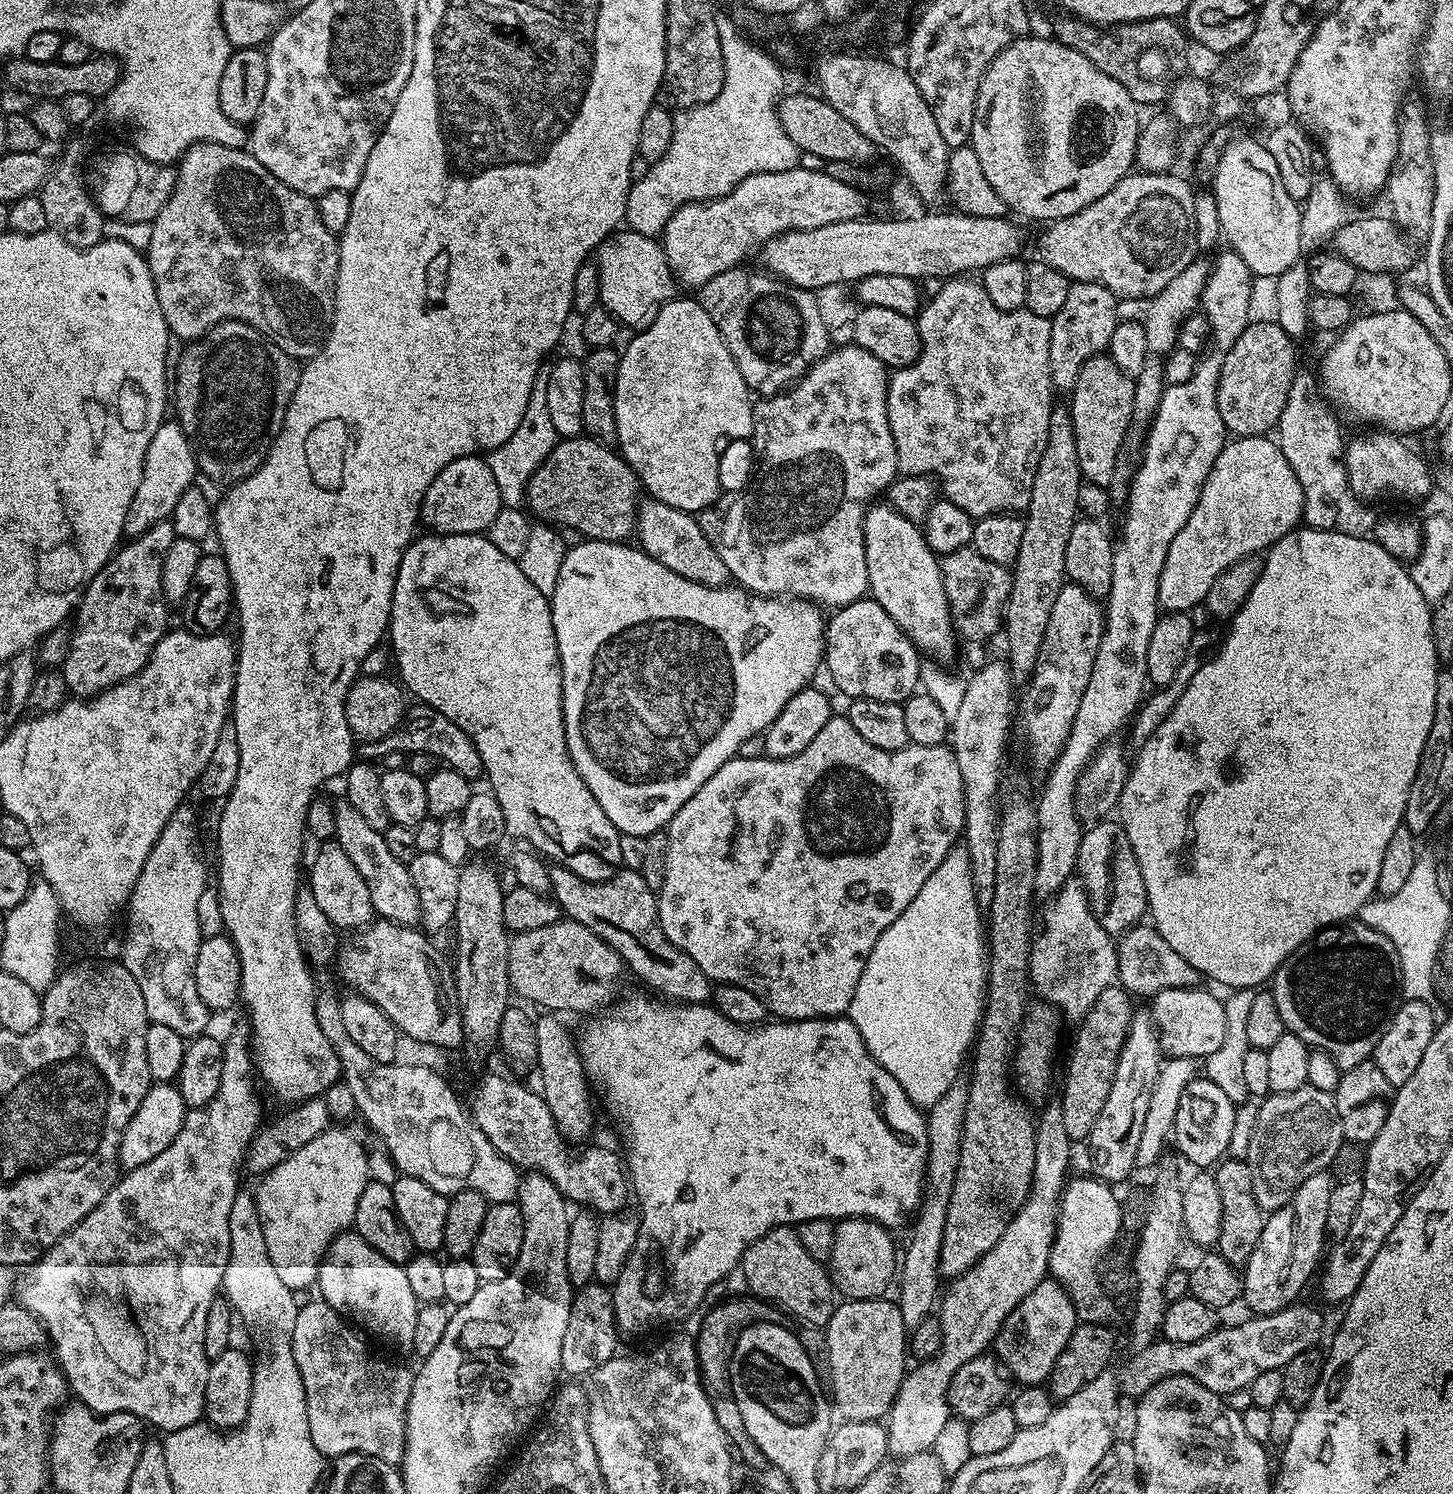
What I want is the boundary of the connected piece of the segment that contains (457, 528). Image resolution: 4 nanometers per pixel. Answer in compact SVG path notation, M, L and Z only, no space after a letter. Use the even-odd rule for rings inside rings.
M483 455L463 456L450 462L430 482L424 500L420 503L419 519L429 524L433 533L441 536L454 534L484 534L497 517L502 505L498 482L494 482L494 473L490 471L487 459Z

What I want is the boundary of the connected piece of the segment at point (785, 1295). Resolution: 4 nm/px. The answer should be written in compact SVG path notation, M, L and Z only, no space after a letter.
M795 1227L775 1228L754 1241L744 1252L742 1272L743 1268L747 1291L751 1295L808 1324L826 1326L830 1322L838 1303L838 1293L832 1287L829 1269L806 1251Z

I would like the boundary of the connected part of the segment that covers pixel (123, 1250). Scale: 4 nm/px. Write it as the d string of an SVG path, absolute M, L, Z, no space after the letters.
M240 1032L233 1034L229 1040L223 1041L224 1061L222 1062L222 1086L218 1086L218 1094L206 1106L189 1108L184 1113L182 1130L178 1130L178 1138L158 1154L158 1158L150 1158L146 1166L131 1169L128 1176L121 1175L116 1184L102 1198L102 1202L82 1222L78 1222L62 1237L54 1247L49 1248L35 1264L27 1269L28 1281L18 1288L18 1303L30 1314L37 1317L47 1333L47 1339L56 1343L55 1359L68 1380L71 1395L85 1408L100 1416L112 1417L116 1412L134 1414L145 1425L153 1424L161 1428L161 1433L177 1432L186 1426L197 1423L204 1416L204 1395L209 1361L206 1350L202 1346L202 1334L206 1334L206 1313L210 1310L210 1302L221 1291L226 1262L230 1262L230 1210L234 1206L234 1198L238 1191L236 1185L236 1167L241 1167L252 1143L253 1136L261 1127L260 1104L252 1093L252 1076L254 1080L254 1056L250 1051L250 1040Z

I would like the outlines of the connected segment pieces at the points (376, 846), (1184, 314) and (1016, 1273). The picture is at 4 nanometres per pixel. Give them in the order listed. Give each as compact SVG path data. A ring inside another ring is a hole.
M340 802L335 805L335 810L335 843L340 844L342 850L346 850L346 858L350 858L358 874L366 878L366 890L370 890L370 902L374 906L376 916L395 924L415 925L420 918L420 903L418 890L414 890L407 864L398 862L398 858L390 854L383 832L374 830L374 826L370 826L370 822L366 822L366 818L362 818L362 814L354 810L354 806Z
M1203 262L1186 266L1186 270L1182 270L1182 274L1178 278L1174 278L1174 282L1170 282L1170 286L1166 286L1158 295L1151 297L1150 303L1147 305L1147 307L1149 306L1148 317L1143 317L1142 323L1146 330L1146 342L1151 355L1149 355L1146 366L1134 378L1136 389L1134 390L1134 410L1132 411L1133 425L1147 426L1151 424L1152 418L1162 402L1166 379L1165 361L1161 358L1167 357L1177 347L1181 326L1201 307L1209 271L1209 265L1207 263L1204 265Z
M1059 1103L1047 1104L1043 1105L1044 1113L1039 1113L1036 1126L1032 1189L1028 1195L1028 1201L1018 1210L1010 1226L1006 1226L1006 1234L998 1238L994 1250L990 1250L974 1267L966 1270L966 1274L955 1277L949 1283L952 1284L949 1288L947 1285L938 1304L938 1319L942 1326L942 1350L933 1360L919 1361L915 1365L917 1368L909 1367L903 1382L900 1383L892 1409L886 1417L888 1450L893 1457L899 1458L932 1451L934 1442L938 1442L938 1433L950 1419L948 1391L954 1374L958 1374L958 1370L966 1362L970 1362L976 1356L983 1356L989 1351L990 1345L995 1341L1008 1315L1049 1275L1048 1263L1052 1257L1052 1242L1056 1239L1056 1221L1060 1219L1060 1201L1070 1176L1068 1167L1072 1164L1074 1141L1066 1134L1066 1126L1062 1126L1062 1110Z

